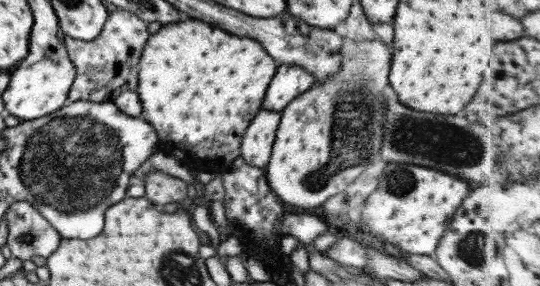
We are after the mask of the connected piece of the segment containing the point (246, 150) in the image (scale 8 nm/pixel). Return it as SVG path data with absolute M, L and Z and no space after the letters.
M261 109L245 128L240 141L240 156L246 164L263 168L268 162L280 113Z

